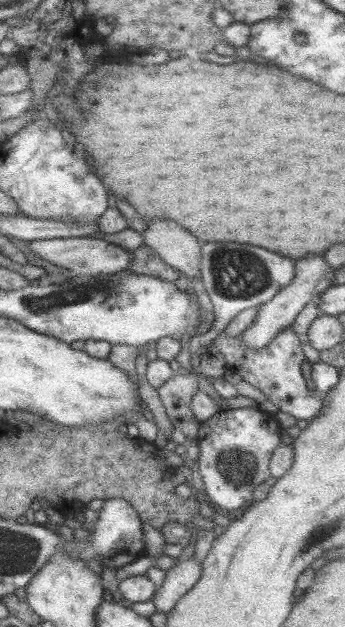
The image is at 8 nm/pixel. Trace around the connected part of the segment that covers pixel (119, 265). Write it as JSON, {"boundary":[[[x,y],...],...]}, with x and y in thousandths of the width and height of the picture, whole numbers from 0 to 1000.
{"boundary":[[[191,378],[159,381],[96,383],[81,388],[99,407],[145,419],[206,432],[220,440],[299,440],[368,431],[388,399],[316,388],[304,380]]]}

